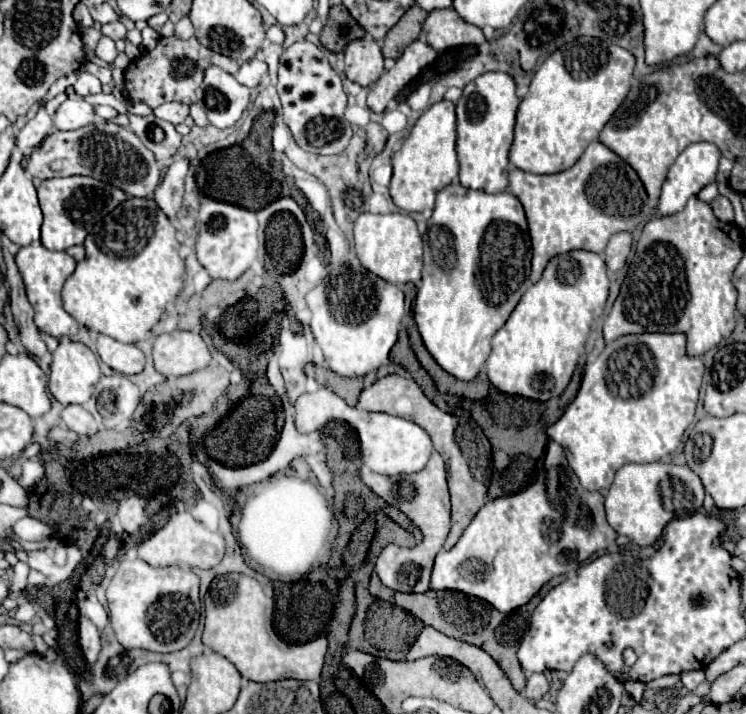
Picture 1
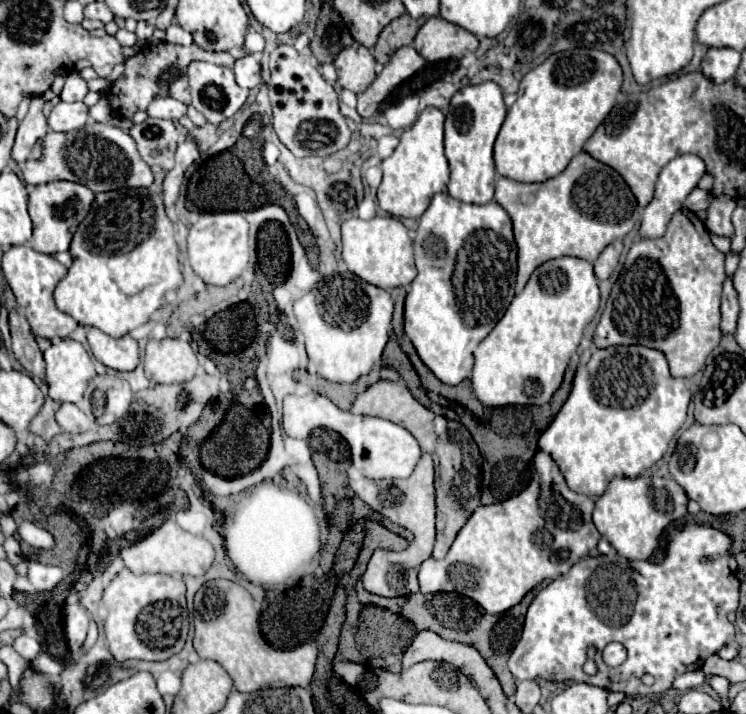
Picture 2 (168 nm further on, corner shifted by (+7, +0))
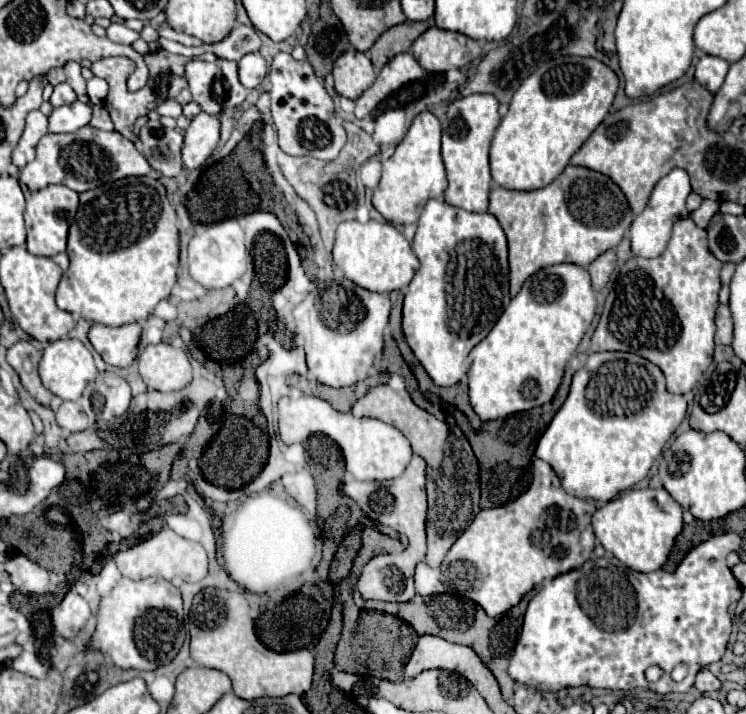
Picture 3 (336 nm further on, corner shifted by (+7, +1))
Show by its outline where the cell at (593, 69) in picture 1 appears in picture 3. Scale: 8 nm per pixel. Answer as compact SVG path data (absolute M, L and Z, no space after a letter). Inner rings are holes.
M564 55L540 65L518 87L508 115L498 125L490 147L492 181L506 189L532 191L552 183L570 157L606 117L618 91L616 73L592 57Z

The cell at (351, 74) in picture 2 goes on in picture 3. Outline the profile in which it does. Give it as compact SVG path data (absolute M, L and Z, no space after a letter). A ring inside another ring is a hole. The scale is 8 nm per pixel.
M352 47L336 59L332 75L336 91L348 99L358 99L376 79L372 61L366 57L366 53Z

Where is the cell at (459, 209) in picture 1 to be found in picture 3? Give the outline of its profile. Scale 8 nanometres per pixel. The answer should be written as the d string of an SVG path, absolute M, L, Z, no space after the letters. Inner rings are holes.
M430 199L418 219L412 249L420 259L420 269L404 295L403 333L432 381L450 387L468 373L468 353L490 333L510 303L506 235L492 213L470 213Z

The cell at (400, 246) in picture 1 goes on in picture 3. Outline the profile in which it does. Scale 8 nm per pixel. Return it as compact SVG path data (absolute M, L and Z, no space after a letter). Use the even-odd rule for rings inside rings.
M380 221L340 223L336 229L334 263L342 269L342 273L350 281L376 293L390 293L394 289L404 289L420 267L420 261L414 255L410 243L404 239L404 235L392 223Z

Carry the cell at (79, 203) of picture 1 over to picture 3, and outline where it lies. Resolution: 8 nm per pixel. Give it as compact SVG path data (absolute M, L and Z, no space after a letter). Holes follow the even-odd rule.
M48 185L36 193L32 193L26 203L26 229L28 229L28 251L32 255L54 257L60 251L66 251L68 227L78 211L80 199L78 193L64 185Z

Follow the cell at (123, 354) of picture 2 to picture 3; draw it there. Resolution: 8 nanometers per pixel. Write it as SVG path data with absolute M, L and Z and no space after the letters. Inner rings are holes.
M94 323L90 327L88 339L108 365L130 367L138 355L140 333L142 327L138 323L130 323L122 327L106 327Z

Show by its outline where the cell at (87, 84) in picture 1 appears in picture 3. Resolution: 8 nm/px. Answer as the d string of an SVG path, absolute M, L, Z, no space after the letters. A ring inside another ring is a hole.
M60 83L54 87L54 93L50 97L50 103L54 107L60 107L60 105L70 105L78 99L78 95L74 93L74 89L70 87L70 83Z

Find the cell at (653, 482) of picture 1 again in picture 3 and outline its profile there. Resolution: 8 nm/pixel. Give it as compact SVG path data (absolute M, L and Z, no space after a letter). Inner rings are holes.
M664 487L632 489L608 501L592 515L592 525L604 549L612 551L624 565L634 571L650 573L660 569L670 553L676 535L682 531L682 507L664 491Z

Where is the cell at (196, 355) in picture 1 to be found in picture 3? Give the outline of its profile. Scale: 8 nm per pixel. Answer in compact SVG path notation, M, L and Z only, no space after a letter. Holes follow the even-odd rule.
M168 343L148 345L138 357L144 383L158 391L178 391L192 381L192 365L184 349Z

